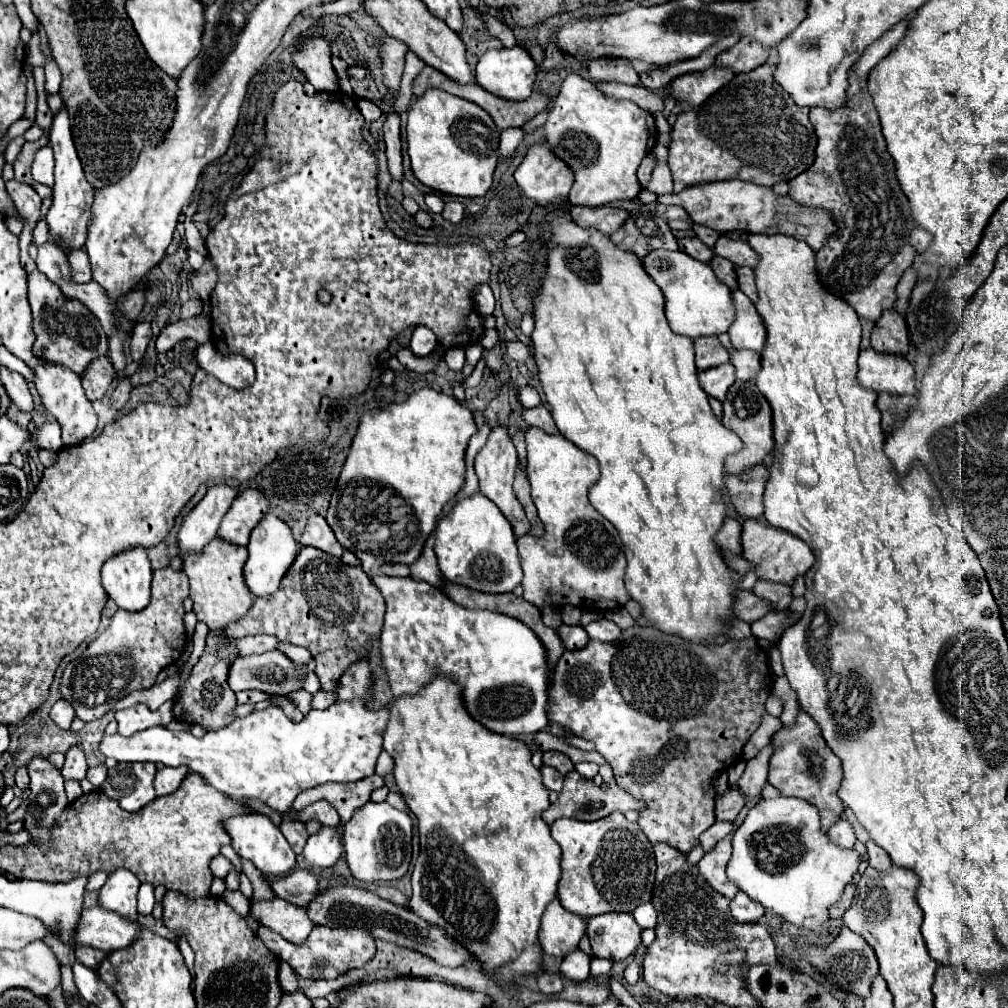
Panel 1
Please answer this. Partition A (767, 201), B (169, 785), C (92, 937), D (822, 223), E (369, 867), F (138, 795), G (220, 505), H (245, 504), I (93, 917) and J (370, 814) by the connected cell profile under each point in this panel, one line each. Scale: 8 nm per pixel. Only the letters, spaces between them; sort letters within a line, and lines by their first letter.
A D
B
C I
E J
F
G
H

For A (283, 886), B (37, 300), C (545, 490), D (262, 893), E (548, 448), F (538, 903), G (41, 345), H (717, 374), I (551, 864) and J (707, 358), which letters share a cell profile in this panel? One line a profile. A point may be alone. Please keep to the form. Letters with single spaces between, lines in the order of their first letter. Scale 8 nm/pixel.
A
B G
C E
D
F I
H
J

